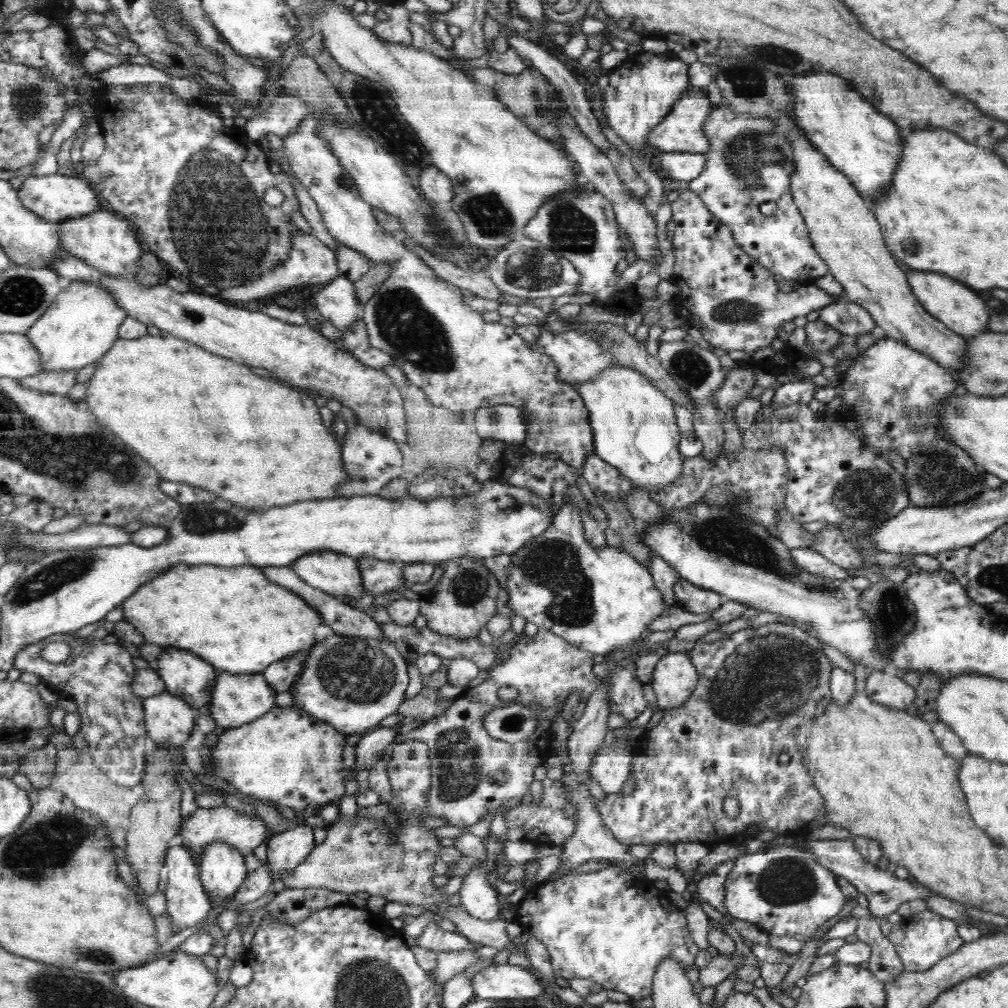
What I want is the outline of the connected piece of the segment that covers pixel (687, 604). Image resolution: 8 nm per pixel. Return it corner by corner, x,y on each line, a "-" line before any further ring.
680,579
674,586
677,607
692,614
712,613
723,606
723,597
712,590
706,590
692,585
689,581

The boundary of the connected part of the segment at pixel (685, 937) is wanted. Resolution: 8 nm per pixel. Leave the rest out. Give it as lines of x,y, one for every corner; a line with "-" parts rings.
610,864
604,869
592,873
568,873
554,881
547,881
539,884
534,894
530,898
523,900
514,911
514,919
520,924
524,932
536,936
544,946
546,946
550,958
553,972
562,978
587,978
596,981
603,989
623,992
631,999
648,998
652,994
652,984
654,980
654,972
657,965
660,964
666,956
674,956
680,964
683,964
684,970
690,970
694,964
694,958
698,954
699,948
694,943
690,929
687,927
685,913
678,910
678,907
672,902
668,896
669,889
666,886
654,886
654,882
646,878
634,878
632,874
626,873
618,864

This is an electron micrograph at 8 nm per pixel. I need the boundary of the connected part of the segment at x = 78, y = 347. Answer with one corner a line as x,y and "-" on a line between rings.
74,282
63,287
25,335
40,355
41,372
78,371
109,352
119,338
119,328
126,317
128,311
120,307
104,287
98,287
96,283

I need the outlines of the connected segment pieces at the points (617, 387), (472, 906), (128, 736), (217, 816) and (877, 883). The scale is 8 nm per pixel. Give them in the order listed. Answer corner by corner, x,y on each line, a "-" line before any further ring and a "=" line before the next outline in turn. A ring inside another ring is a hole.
608,365
601,370
600,376
596,376
596,380
577,381
572,387
580,393
588,409
595,453
600,458
627,476
638,489
647,493
652,488
672,484
672,480
680,476
682,454
678,450
678,444
682,436
676,425
674,403
643,374
627,366
=
488,857
478,859
479,864
464,875
462,888
459,890
460,906
470,916
480,920
500,920
500,894
486,879
486,872
493,870
495,866
=
72,633
52,634
42,638
42,642
20,650
13,665
21,672
33,672
45,683
60,686
64,691
63,697
76,702
82,728
70,741
78,757
92,762
117,785
131,787
138,784
144,768
147,730
143,698
138,697
133,690
137,668
125,647
98,638
75,638
-
49,642
69,644
71,652
65,662
50,663
42,658
42,650
=
222,805
216,806
216,808
198,807
195,812
182,820
179,834
182,836
182,846
186,849
191,848
194,854
201,855
204,852
204,846
210,844
212,840
222,840
247,855
264,842
266,824
262,822
262,819
250,818
248,814
238,814
231,807
222,808
=
852,838
834,839
834,840
808,840
807,843
795,846
811,852
824,868
831,869
837,876
846,878
848,882
854,884
860,894
865,894
869,901
869,910
875,918
888,916
892,912
896,912
898,907
908,900
923,899
930,895
939,895
932,892
929,888
921,886
921,884
910,883
907,880
898,878
894,873
890,873
887,869
882,869
877,865
870,864
860,856
858,849
854,846

